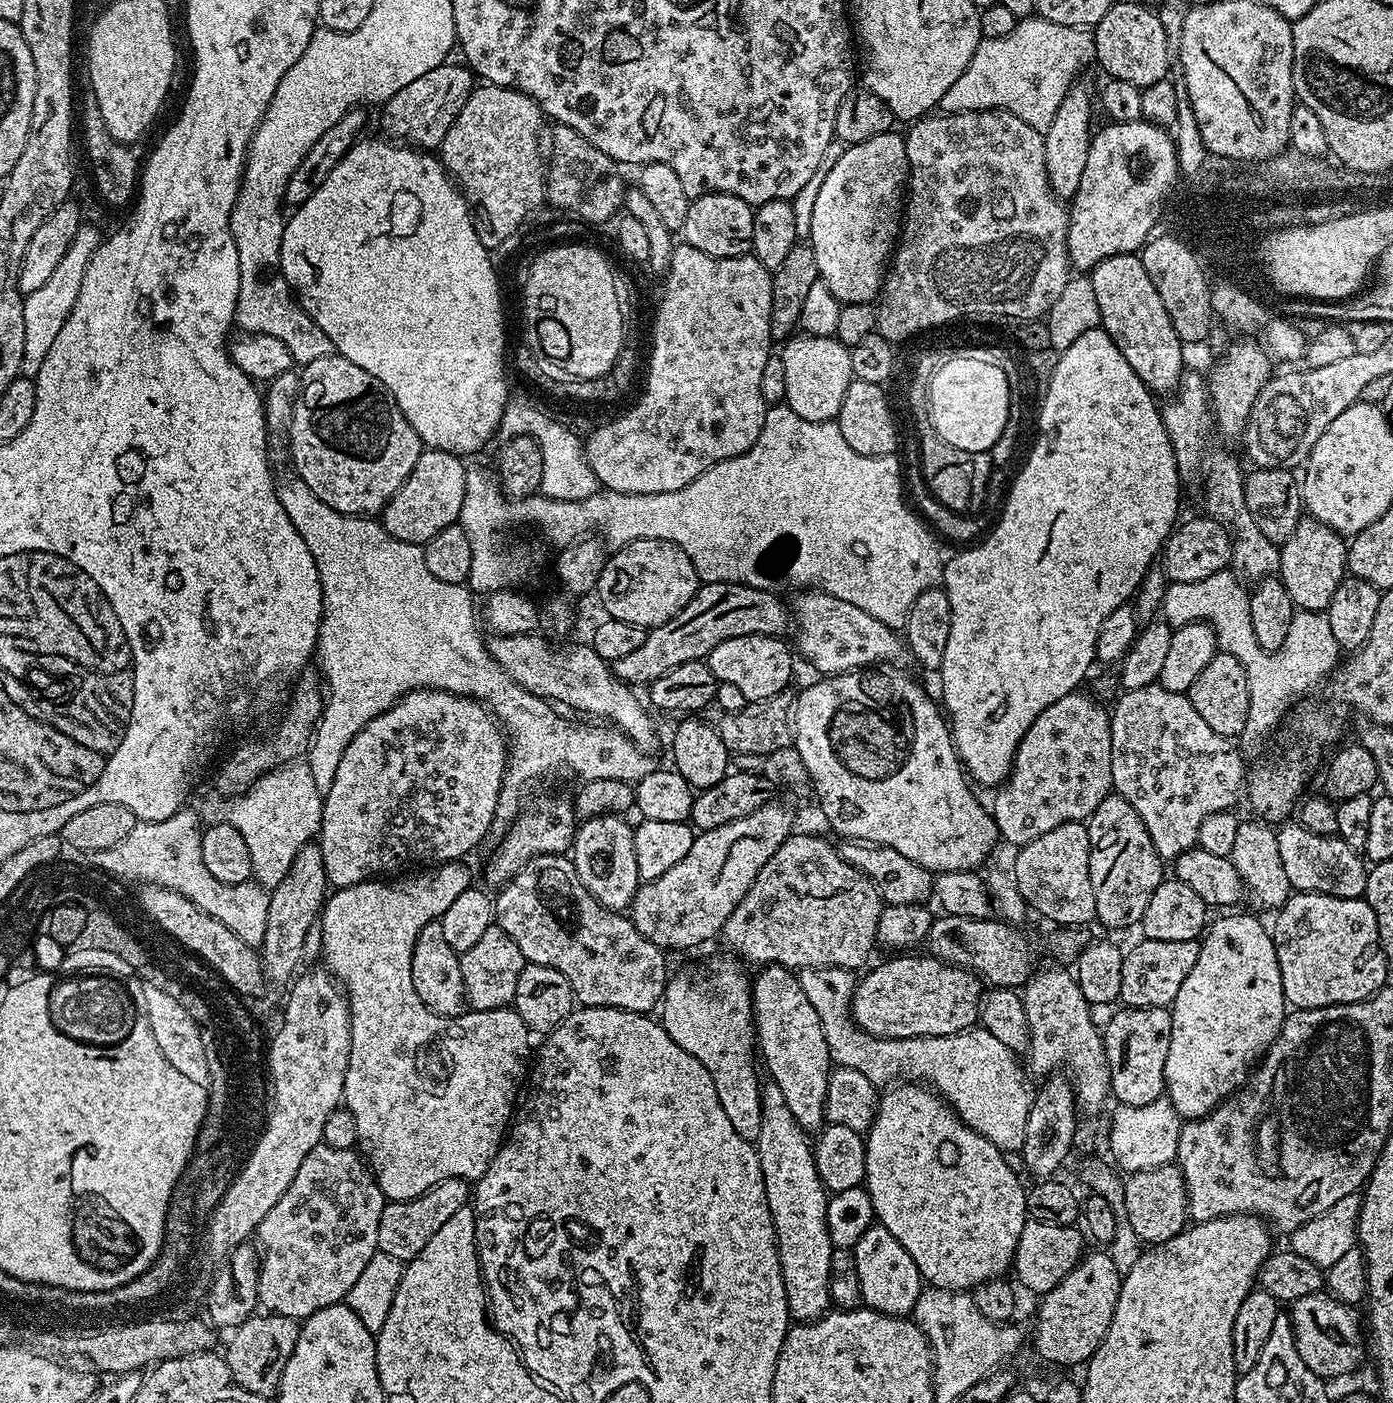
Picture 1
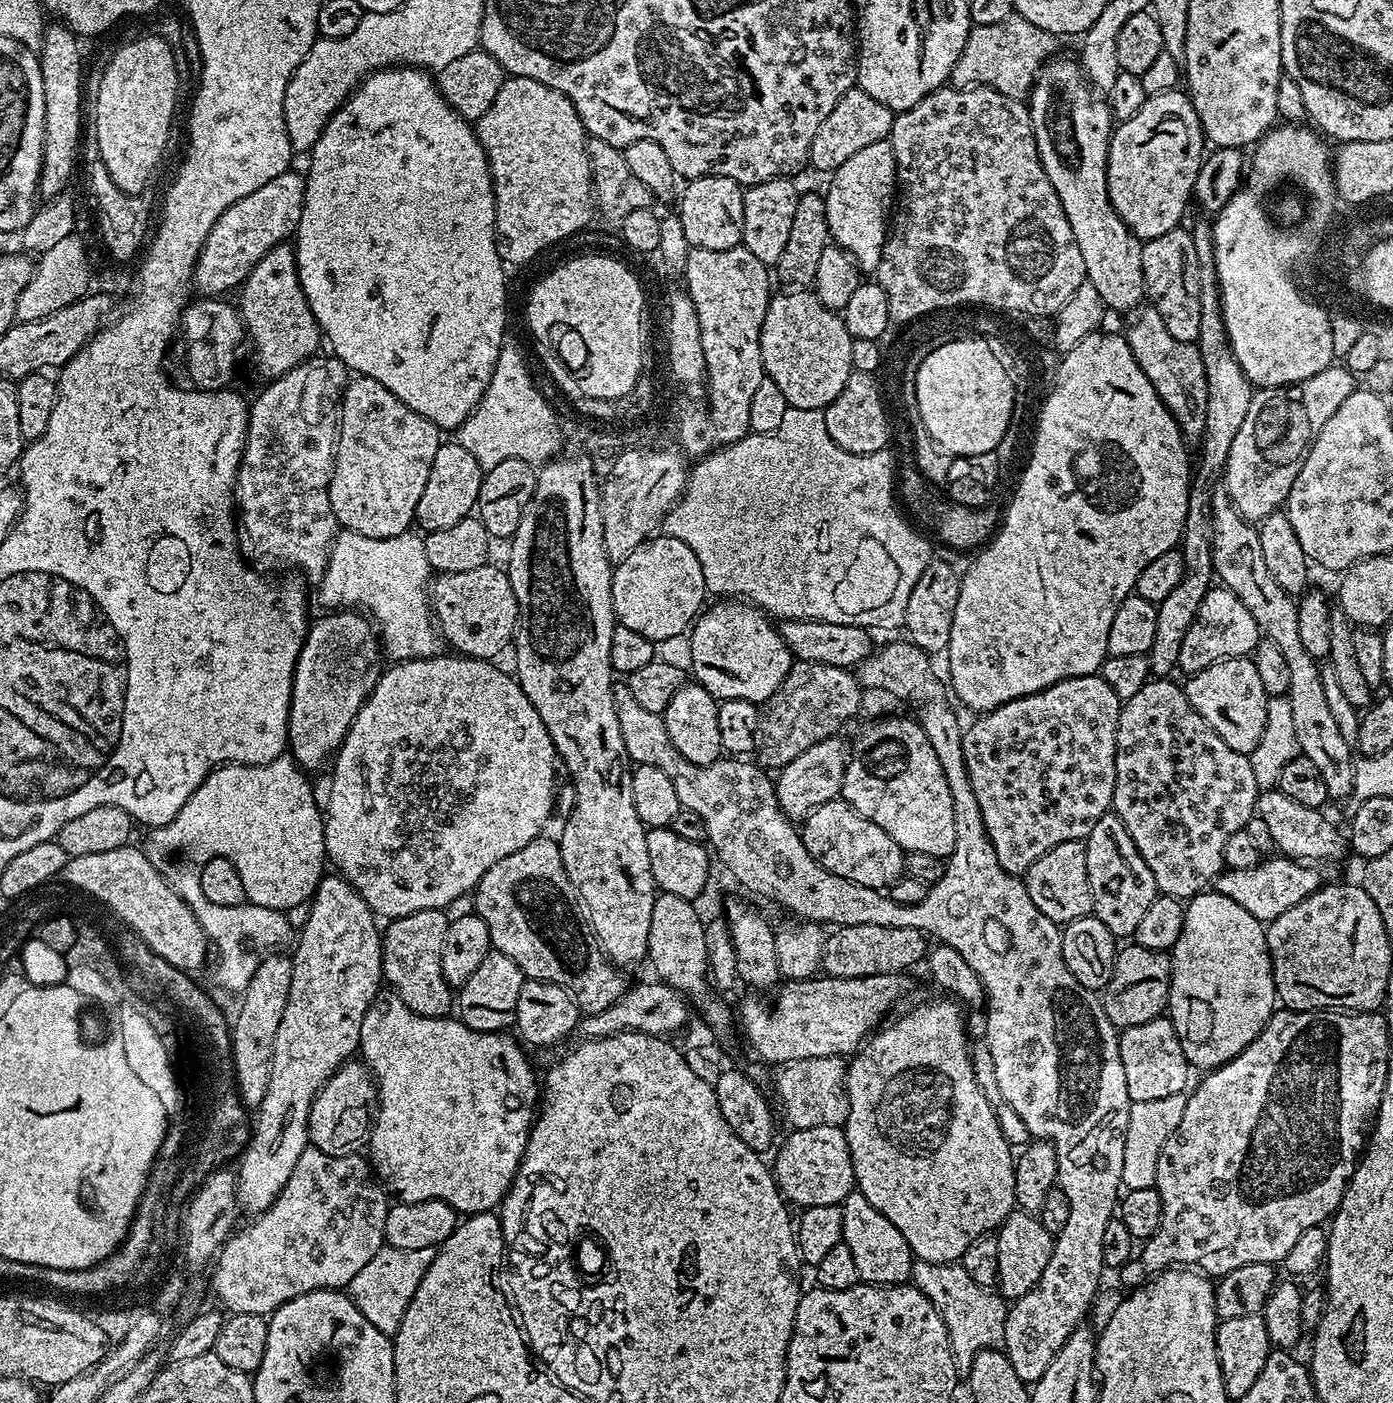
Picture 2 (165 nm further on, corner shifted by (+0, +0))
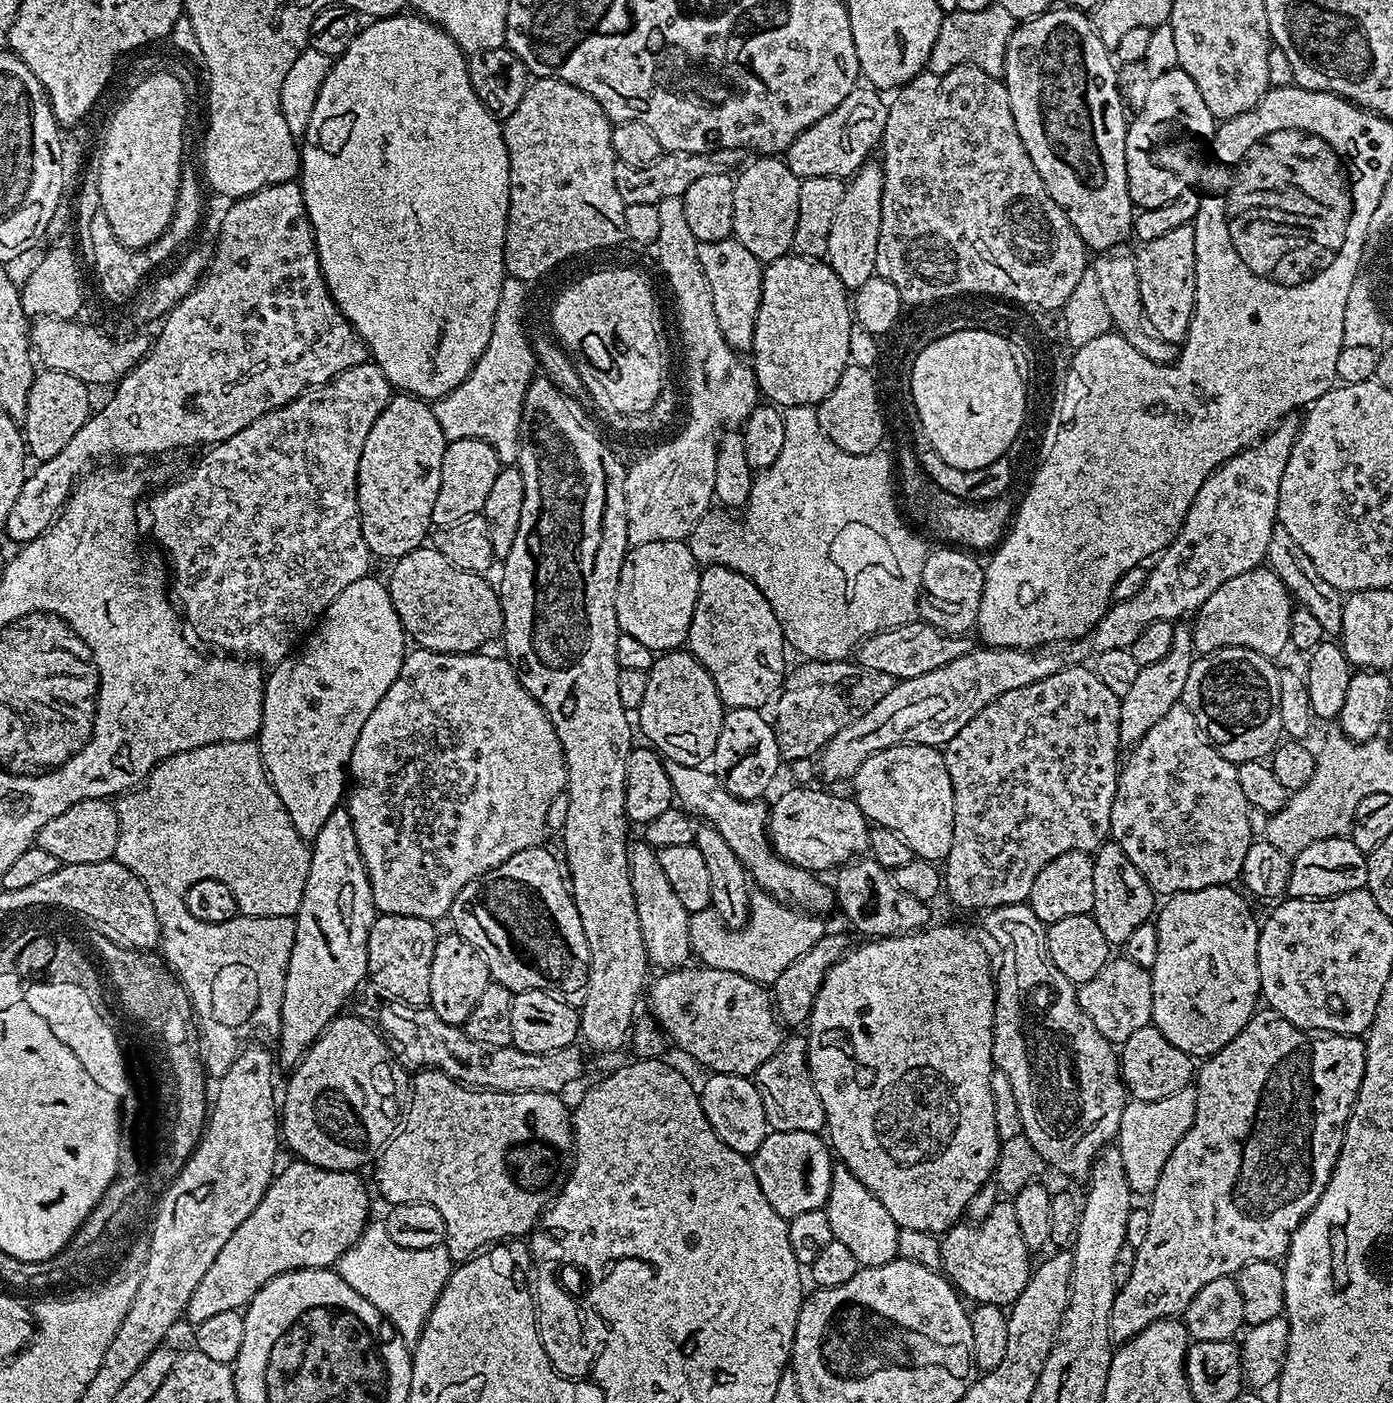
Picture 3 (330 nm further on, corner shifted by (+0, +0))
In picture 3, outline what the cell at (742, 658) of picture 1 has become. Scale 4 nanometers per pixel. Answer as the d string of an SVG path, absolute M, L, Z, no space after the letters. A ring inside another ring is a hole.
M721 564L700 573L698 602L690 622L687 651L710 674L725 709L759 708L781 691L786 677L786 641L770 602L750 578Z

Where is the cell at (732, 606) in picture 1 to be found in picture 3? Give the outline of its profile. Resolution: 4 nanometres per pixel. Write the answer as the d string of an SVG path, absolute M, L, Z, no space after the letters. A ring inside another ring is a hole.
M923 622L900 624L896 628L883 628L881 632L860 641L854 652L854 660L868 670L881 671L899 682L930 674L930 670L938 670L954 662L954 658L962 655L960 643L961 637L949 636Z

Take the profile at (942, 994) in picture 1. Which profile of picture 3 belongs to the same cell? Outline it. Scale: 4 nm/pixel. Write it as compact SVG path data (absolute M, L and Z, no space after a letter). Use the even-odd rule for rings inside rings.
M684 966L679 970L664 970L656 981L651 981L646 1000L652 1003L651 1015L669 1041L681 1044L694 1059L713 1073L726 1076L751 1077L780 1048L781 1021L774 1011L774 1001L769 989L756 980L730 970L718 970L707 966Z

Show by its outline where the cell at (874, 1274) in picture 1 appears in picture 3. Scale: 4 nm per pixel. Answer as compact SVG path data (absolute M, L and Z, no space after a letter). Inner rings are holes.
M837 1163L832 1169L826 1211L830 1218L832 1239L843 1242L854 1254L861 1268L882 1266L897 1259L900 1225L894 1222L894 1218L890 1218L890 1210L886 1210L886 1206L882 1206L882 1202L878 1202L878 1198L874 1198L874 1194L866 1190L866 1186L862 1186L860 1179L845 1164Z

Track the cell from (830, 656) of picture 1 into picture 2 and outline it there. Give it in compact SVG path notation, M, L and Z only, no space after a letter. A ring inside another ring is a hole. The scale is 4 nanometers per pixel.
M901 638L901 640L892 640L889 644L882 645L881 648L879 645L870 655L862 658L862 662L856 665L854 669L855 678L862 689L869 690L869 688L873 688L876 692L889 692L890 695L897 696L900 700L909 700L916 707L917 714L915 713L915 715L918 717L920 729L926 734L926 738L930 738L930 746L934 746L934 755L938 758L938 766L942 766L942 774L946 774L946 786L950 786L950 802L954 802L954 838L956 839L956 845L952 853L946 858L942 878L938 878L938 882L931 885L925 891L922 902L918 902L917 904L899 904L898 902L894 902L894 898L887 891L871 888L870 886L858 886L858 882L850 882L846 878L838 878L834 874L830 874L822 866L818 866L818 862L814 862L814 858L810 858L806 846L801 842L797 825L789 820L784 812L781 811L776 801L776 786L773 777L760 764L752 760L750 762L748 758L721 758L712 764L695 764L686 758L682 758L682 754L678 754L674 742L670 742L670 734L666 734L663 715L659 712L651 713L645 707L638 706L638 703L627 690L615 693L616 714L618 716L618 726L622 728L622 742L628 751L627 759L633 765L645 764L646 766L658 766L658 770L662 770L662 774L666 774L666 778L670 778L670 783L672 783L674 790L678 793L680 807L686 810L694 810L694 814L698 814L698 818L702 818L702 822L706 826L706 840L710 845L711 851L714 853L715 859L717 856L718 859L724 860L729 874L746 891L753 892L756 896L765 896L766 899L773 900L776 904L781 904L786 911L793 912L796 918L804 922L811 922L821 926L827 926L827 924L832 924L831 926L858 926L859 924L869 924L870 926L906 926L907 928L913 928L925 933L929 937L936 936L932 938L935 938L941 944L949 944L964 959L966 966L970 966L970 970L976 976L977 980L979 980L986 1001L986 1009L988 1008L988 1013L984 1016L983 1043L990 1050L990 1058L994 1062L994 1078L998 1082L1001 1101L1011 1106L1017 1112L1018 1118L1022 1118L1022 1122L1026 1122L1026 1130L1029 1137L1052 1143L1056 1151L1056 1157L1058 1158L1058 1174L1056 1175L1058 1187L1062 1189L1070 1202L1070 1218L1066 1218L1066 1226L1062 1226L1062 1230L1055 1233L1050 1262L1046 1262L1046 1270L1042 1270L1042 1278L1037 1282L1035 1288L1029 1290L1022 1298L1015 1300L1011 1307L1009 1307L1008 1317L1006 1318L1006 1330L1004 1331L1004 1343L1002 1345L1003 1351L1008 1353L1008 1357L1018 1374L1018 1378L1022 1378L1025 1382L1034 1382L1038 1378L1042 1378L1042 1374L1046 1374L1046 1366L1050 1366L1050 1362L1054 1362L1054 1358L1058 1354L1058 1350L1062 1350L1066 1338L1070 1338L1070 1334L1074 1334L1074 1330L1085 1323L1084 1315L1091 1310L1092 1299L1095 1298L1096 1291L1100 1288L1100 1279L1106 1275L1106 1269L1102 1262L1102 1233L1106 1231L1106 1222L1110 1222L1114 1218L1114 1213L1118 1208L1118 1197L1122 1192L1122 1154L1126 1146L1126 1126L1128 1125L1133 1103L1128 1099L1128 1091L1126 1090L1126 1070L1122 1070L1118 1029L1112 1025L1110 1018L1106 1018L1106 1010L1104 1009L1101 997L1093 989L1082 986L1082 982L1078 982L1078 978L1074 978L1074 974L1070 974L1070 970L1066 966L1066 958L1062 958L1061 929L1050 918L1046 918L1046 914L1042 914L1042 910L1038 910L1038 906L1034 906L1034 902L1030 902L1028 887L1025 886L1023 879L1018 876L1011 876L1009 872L1004 870L1002 862L998 860L998 854L994 854L994 846L988 837L986 822L982 818L982 810L978 810L978 798L974 795L974 786L970 786L970 770L966 770L964 728L962 727L962 723L960 724L959 718L956 717L955 710L948 705L948 700L950 701L949 693L946 691L945 685L944 688L940 685L940 680L936 677L936 672L932 669L932 664L928 660L931 660L929 653L923 652L917 644Z

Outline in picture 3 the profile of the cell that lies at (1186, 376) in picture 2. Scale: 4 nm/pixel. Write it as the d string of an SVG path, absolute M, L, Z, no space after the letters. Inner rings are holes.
M1117 246L1108 249L1107 252L1099 253L1091 261L1090 270L1098 277L1098 291L1102 293L1102 299L1106 301L1106 306L1110 309L1113 329L1119 335L1124 336L1126 342L1130 342L1130 346L1134 346L1134 350L1138 350L1138 354L1150 358L1150 362L1171 364L1178 355L1178 348L1177 345L1166 342L1162 337L1156 335L1145 317L1144 307L1142 306L1142 290L1138 286L1138 266L1136 265L1136 258L1137 253L1135 251L1131 252L1128 246Z

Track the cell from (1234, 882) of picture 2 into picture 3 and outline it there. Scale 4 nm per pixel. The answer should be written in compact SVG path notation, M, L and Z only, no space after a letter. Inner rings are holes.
M1335 836L1310 842L1306 850L1295 853L1290 860L1292 869L1288 879L1289 897L1297 900L1324 900L1347 892L1358 892L1368 887L1368 858L1351 838Z

